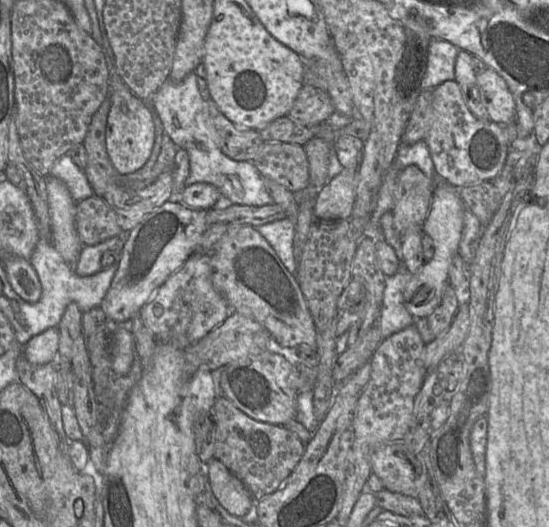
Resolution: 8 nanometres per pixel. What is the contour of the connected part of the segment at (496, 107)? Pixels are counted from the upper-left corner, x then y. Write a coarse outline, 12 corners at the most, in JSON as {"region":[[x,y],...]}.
{"region":[[493,69],[476,75],[489,119],[515,121],[516,105]]}

